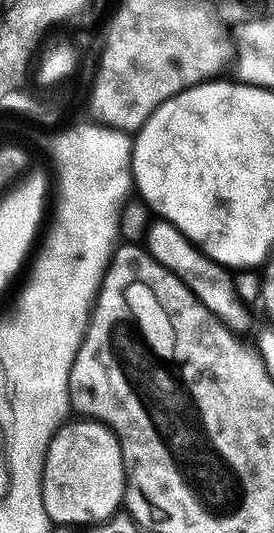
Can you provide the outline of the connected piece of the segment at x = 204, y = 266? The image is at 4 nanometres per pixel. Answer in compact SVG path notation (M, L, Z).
M151 222L146 236L146 250L154 257L154 261L174 272L199 297L202 305L206 305L206 309L210 309L210 313L214 313L229 329L237 333L251 329L252 315L248 312L251 310L249 304L238 297L233 272L200 252L200 248L195 247L174 224Z

